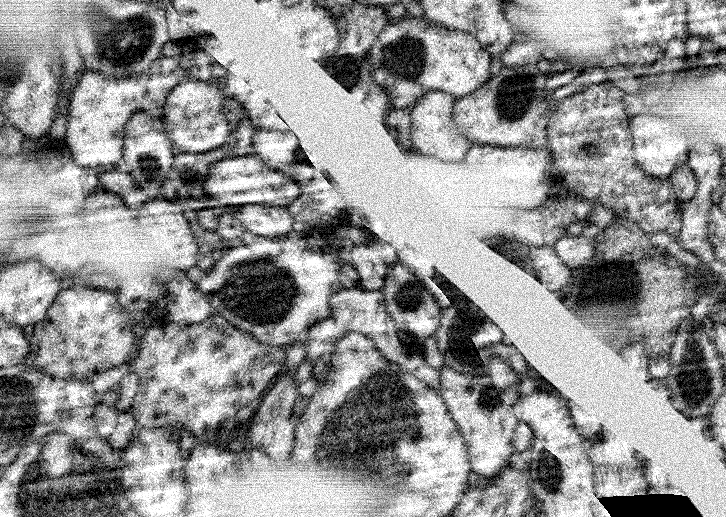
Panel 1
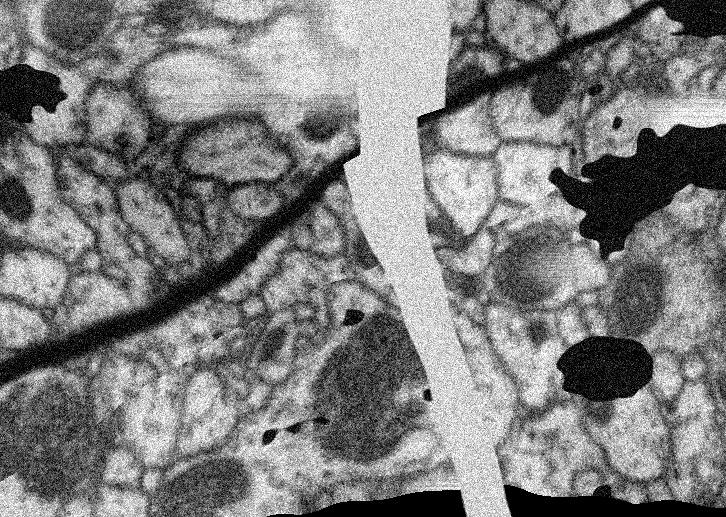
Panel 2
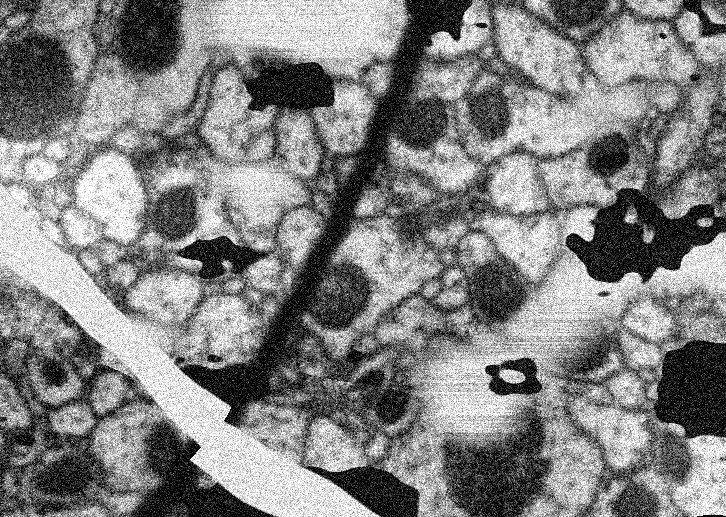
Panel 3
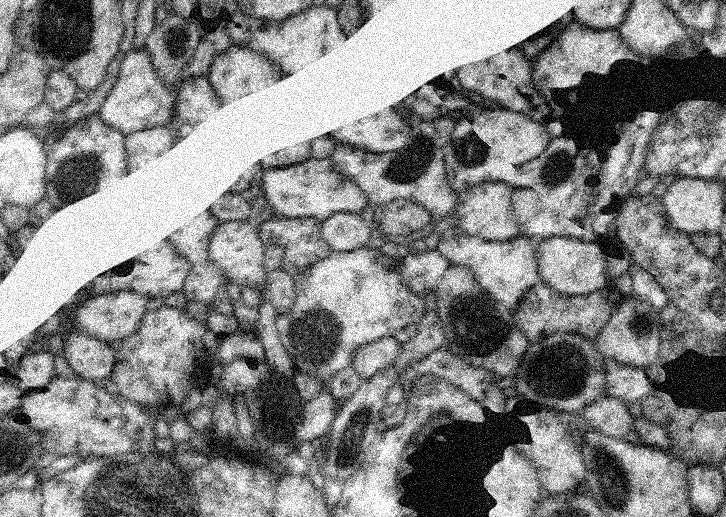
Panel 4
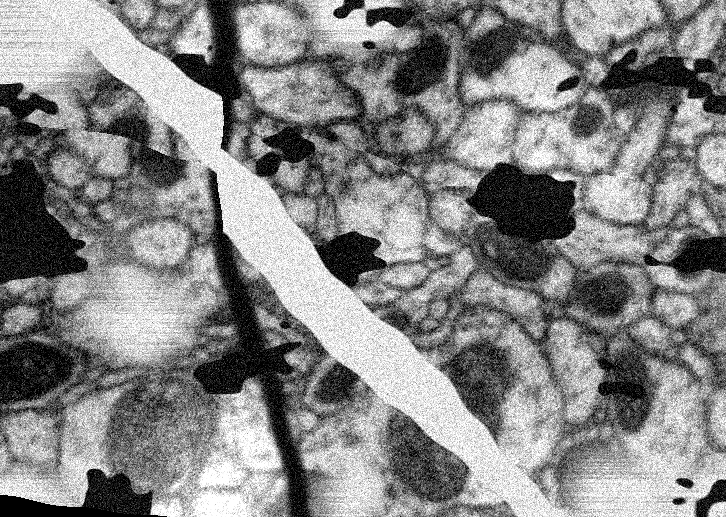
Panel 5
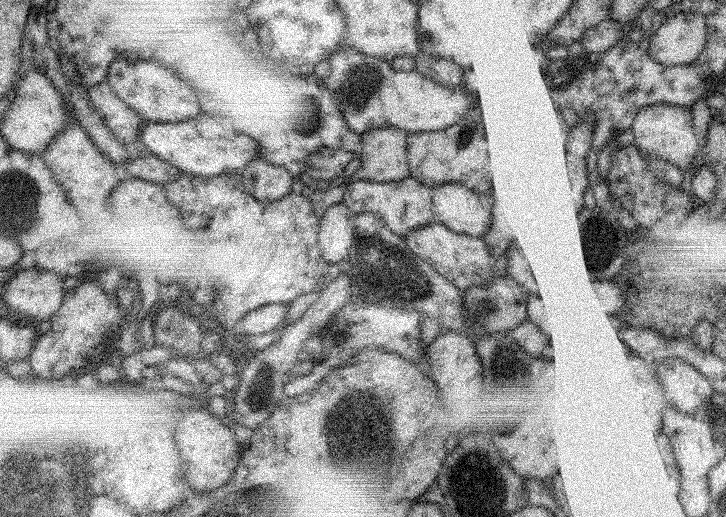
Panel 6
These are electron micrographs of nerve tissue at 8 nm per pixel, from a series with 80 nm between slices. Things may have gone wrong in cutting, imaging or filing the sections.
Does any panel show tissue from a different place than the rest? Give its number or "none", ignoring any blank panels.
none

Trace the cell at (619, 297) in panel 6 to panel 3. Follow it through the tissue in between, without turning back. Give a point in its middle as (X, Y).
(639, 354)

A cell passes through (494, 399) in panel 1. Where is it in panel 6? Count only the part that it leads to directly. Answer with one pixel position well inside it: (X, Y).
(454, 362)

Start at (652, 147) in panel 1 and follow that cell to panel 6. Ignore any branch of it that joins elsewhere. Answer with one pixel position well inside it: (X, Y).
(666, 130)

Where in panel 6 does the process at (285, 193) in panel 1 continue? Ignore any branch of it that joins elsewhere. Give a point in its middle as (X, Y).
(213, 146)

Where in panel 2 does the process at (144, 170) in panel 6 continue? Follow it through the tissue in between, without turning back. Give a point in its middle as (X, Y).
(106, 165)

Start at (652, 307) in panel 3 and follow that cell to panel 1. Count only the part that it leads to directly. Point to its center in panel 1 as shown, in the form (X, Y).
(578, 252)

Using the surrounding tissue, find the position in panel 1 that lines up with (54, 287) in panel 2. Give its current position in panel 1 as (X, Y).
(42, 302)

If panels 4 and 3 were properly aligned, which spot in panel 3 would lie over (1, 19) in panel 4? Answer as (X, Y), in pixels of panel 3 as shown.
(82, 20)

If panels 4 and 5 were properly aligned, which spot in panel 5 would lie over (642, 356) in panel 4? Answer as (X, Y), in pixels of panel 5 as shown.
(689, 285)

